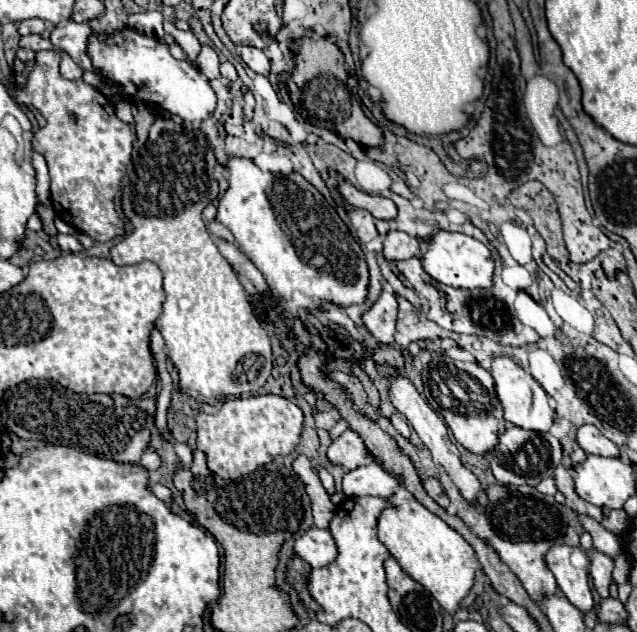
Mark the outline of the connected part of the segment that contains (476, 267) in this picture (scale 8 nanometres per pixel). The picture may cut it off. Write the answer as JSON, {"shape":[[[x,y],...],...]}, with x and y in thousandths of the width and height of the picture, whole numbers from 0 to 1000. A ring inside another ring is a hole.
{"shape":[[[688,364],[669,383],[669,399],[662,399],[662,424],[675,434],[684,446],[713,453],[713,456],[766,456],[772,449],[776,415],[769,408],[769,396],[763,386],[719,367]]]}

